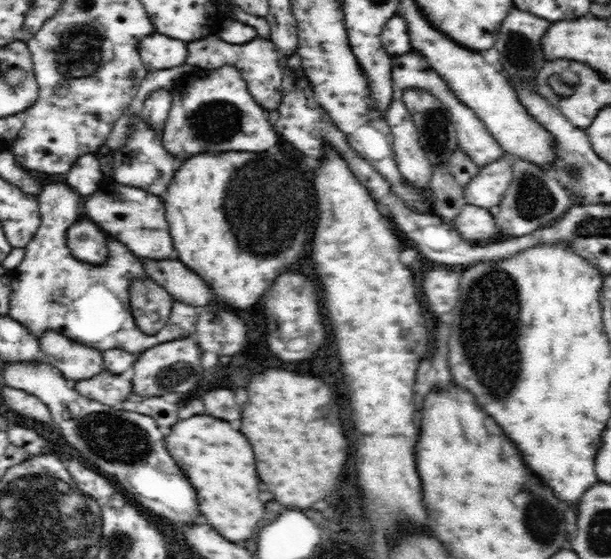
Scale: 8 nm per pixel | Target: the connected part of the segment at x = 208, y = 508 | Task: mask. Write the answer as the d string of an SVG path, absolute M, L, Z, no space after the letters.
M190 416L174 422L166 436L170 456L178 460L184 476L190 478L198 496L198 512L212 528L218 528L226 540L248 540L258 522L264 518L264 506L258 502L258 476L254 470L254 454L246 436L232 430L228 422L212 416Z

